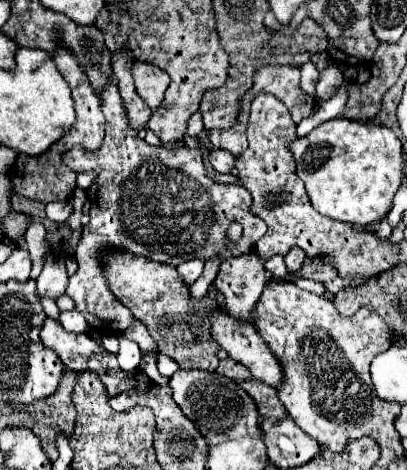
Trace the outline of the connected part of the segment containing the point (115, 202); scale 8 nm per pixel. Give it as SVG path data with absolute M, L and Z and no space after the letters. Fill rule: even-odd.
M116 81L104 85L100 99L106 115L104 143L94 153L78 145L64 153L64 163L70 169L96 171L94 183L86 189L92 201L90 223L84 227L76 247L74 257L78 261L78 271L70 277L66 295L88 319L90 327L102 335L116 335L128 329L134 315L112 297L100 271L100 261L94 259L98 247L114 245L172 267L190 259L208 261L212 257L218 257L222 263L228 257L249 253L251 246L254 247L266 233L266 225L256 215L248 213L250 195L242 185L218 185L206 177L198 149L162 149L142 141L138 131L128 125ZM210 213L213 213L212 221ZM232 223L242 225L242 237L236 243L226 235Z

